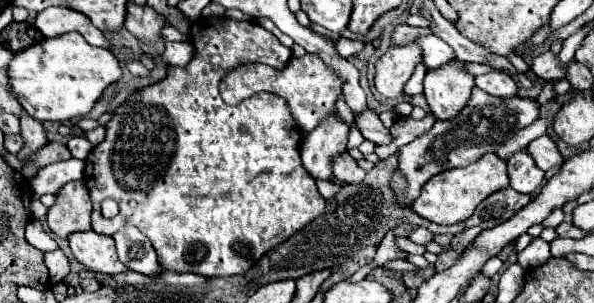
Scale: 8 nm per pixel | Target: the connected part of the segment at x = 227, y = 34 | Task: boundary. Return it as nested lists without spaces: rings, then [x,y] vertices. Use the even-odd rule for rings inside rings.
[[[200,18],[192,24],[190,38],[194,44],[194,58],[184,68],[168,66],[168,76],[164,80],[132,94],[122,106],[118,106],[114,110],[114,118],[106,124],[104,142],[94,146],[92,152],[88,154],[84,182],[90,190],[90,198],[94,204],[92,230],[98,234],[110,236],[110,234],[114,234],[114,228],[120,228],[124,222],[138,226],[150,238],[150,242],[158,254],[158,264],[162,266],[162,270],[192,272],[192,274],[200,274],[200,276],[208,276],[208,278],[210,276],[246,274],[262,260],[262,256],[266,256],[270,250],[274,250],[274,246],[280,246],[280,242],[286,242],[286,238],[290,238],[294,232],[302,230],[302,226],[306,226],[306,222],[312,222],[314,218],[318,218],[318,214],[322,214],[322,210],[326,208],[326,200],[320,196],[320,192],[316,188],[316,180],[310,174],[306,174],[306,170],[302,170],[302,162],[300,162],[302,134],[300,134],[300,128],[292,120],[292,114],[290,114],[290,108],[286,106],[286,100],[276,96],[276,94],[270,94],[270,92],[260,92],[260,94],[246,98],[238,106],[228,106],[220,98],[218,84],[224,78],[226,68],[234,68],[236,64],[242,64],[242,62],[262,62],[262,64],[268,64],[272,68],[284,68],[288,64],[288,60],[292,58],[292,50],[282,46],[278,42],[278,38],[274,34],[270,34],[268,30],[264,30],[260,24],[240,22],[240,20],[230,20],[230,18]],[[104,198],[112,198],[118,202],[118,206],[120,206],[118,216],[110,218],[110,220],[102,216],[100,204]]]

